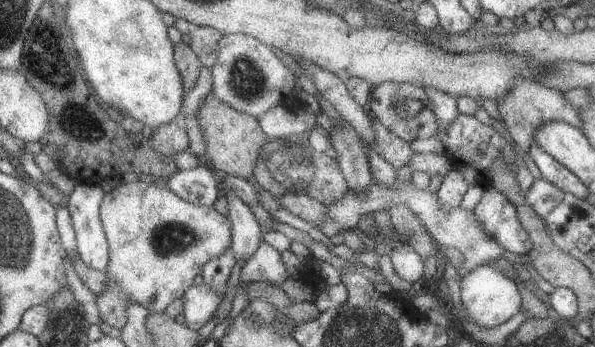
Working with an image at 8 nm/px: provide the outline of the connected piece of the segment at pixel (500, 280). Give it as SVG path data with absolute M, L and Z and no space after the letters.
M478 265L467 271L459 283L460 301L470 322L479 327L490 328L508 321L521 309L521 297L511 279L488 265Z

